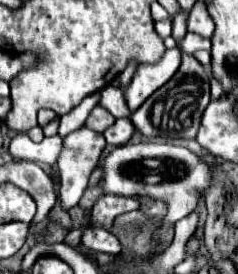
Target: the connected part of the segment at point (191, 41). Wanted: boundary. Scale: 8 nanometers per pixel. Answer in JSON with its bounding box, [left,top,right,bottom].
[181,33,211,53]

